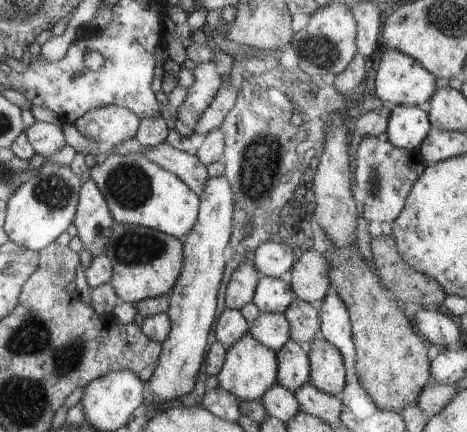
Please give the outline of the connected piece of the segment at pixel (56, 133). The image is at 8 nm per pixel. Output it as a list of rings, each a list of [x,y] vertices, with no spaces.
[[[35,122],[31,127],[25,129],[29,143],[33,146],[36,154],[44,158],[58,153],[68,141],[68,135],[61,127],[47,122]]]

